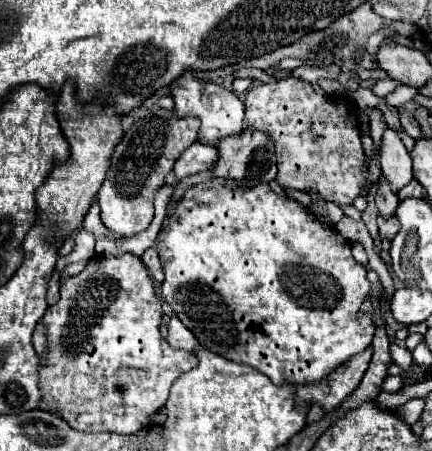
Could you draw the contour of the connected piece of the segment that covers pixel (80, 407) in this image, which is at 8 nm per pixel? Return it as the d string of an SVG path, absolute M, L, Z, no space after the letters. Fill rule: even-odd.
M123 254L123 256L93 256L85 270L73 278L65 278L61 282L61 298L55 306L47 308L47 314L43 316L45 328L47 328L47 338L49 338L49 354L47 354L47 362L39 364L39 376L41 376L41 390L43 390L43 400L39 404L41 410L47 410L51 414L61 416L67 424L71 424L71 428L81 430L81 432L119 432L119 434L135 434L143 428L149 426L149 414L157 412L159 408L165 406L167 396L169 396L169 388L171 384L187 370L195 368L197 364L197 356L187 352L187 350L179 350L179 348L171 348L167 344L167 340L163 340L159 328L161 328L161 318L163 318L163 306L161 300L155 296L153 290L153 282L149 278L149 272L145 268L145 264L141 262L139 256L135 254Z

